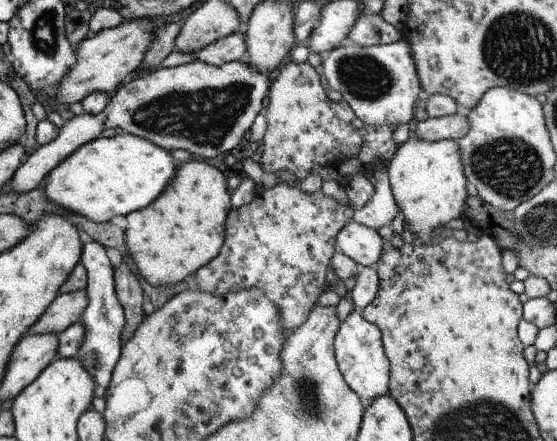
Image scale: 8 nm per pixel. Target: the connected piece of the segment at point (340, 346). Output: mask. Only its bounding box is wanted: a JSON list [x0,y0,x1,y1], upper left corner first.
[334,309,390,409]

